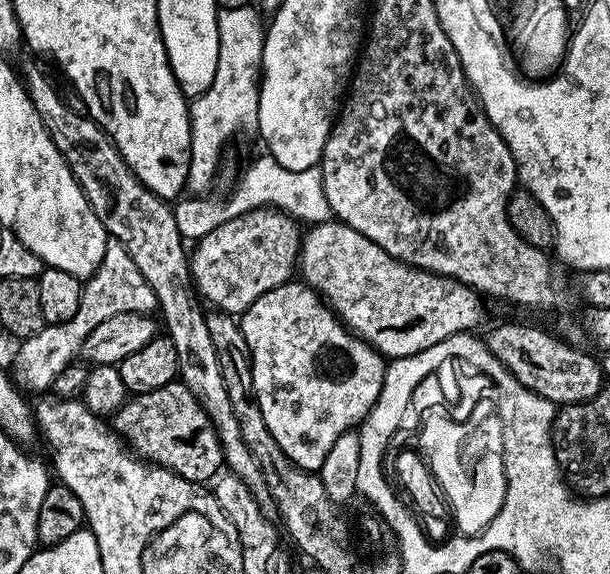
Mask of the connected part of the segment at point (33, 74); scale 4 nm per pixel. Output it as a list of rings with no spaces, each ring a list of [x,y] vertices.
[[[29,65],[25,73],[23,69],[23,84],[29,90],[29,98],[35,111],[39,111],[39,119],[47,135],[51,135],[51,143],[55,143],[59,155],[73,172],[91,211],[95,211],[99,223],[103,223],[106,234],[112,240],[123,243],[127,255],[131,255],[135,267],[139,267],[139,275],[143,275],[151,291],[155,291],[164,332],[171,339],[171,343],[175,343],[180,384],[192,391],[211,423],[217,428],[221,450],[225,456],[224,464],[230,472],[238,473],[244,479],[261,505],[261,510],[266,515],[272,514],[275,506],[269,495],[265,476],[259,463],[251,455],[247,443],[243,443],[239,419],[235,411],[231,411],[231,399],[227,399],[223,371],[219,371],[217,352],[211,344],[211,334],[207,331],[206,310],[199,304],[195,292],[195,282],[189,271],[190,254],[187,252],[186,242],[179,235],[176,212],[166,198],[157,197],[134,175],[121,152],[115,147],[113,138],[107,136],[92,117],[81,111],[76,113],[71,106],[65,105],[64,99],[57,94],[56,87],[49,85],[48,79],[41,74],[39,66]]]

